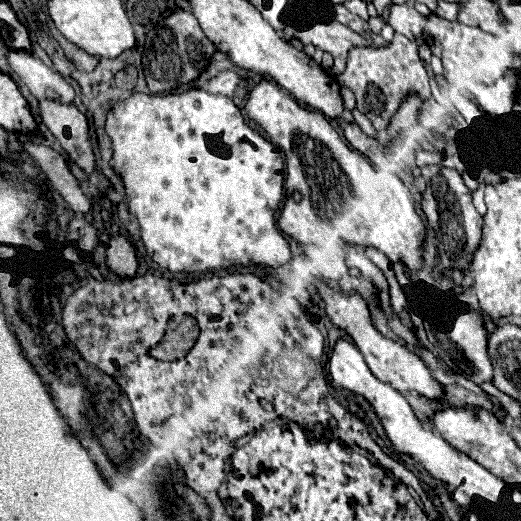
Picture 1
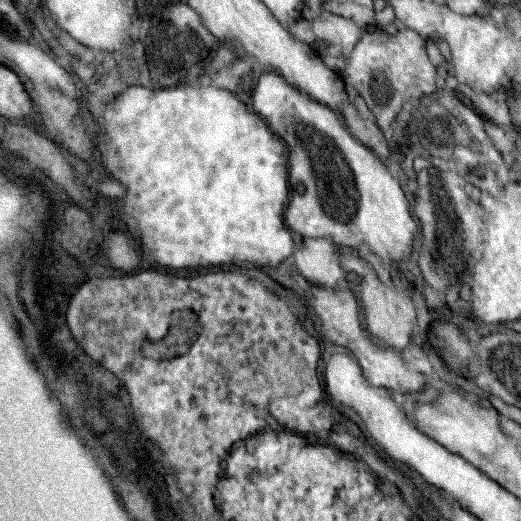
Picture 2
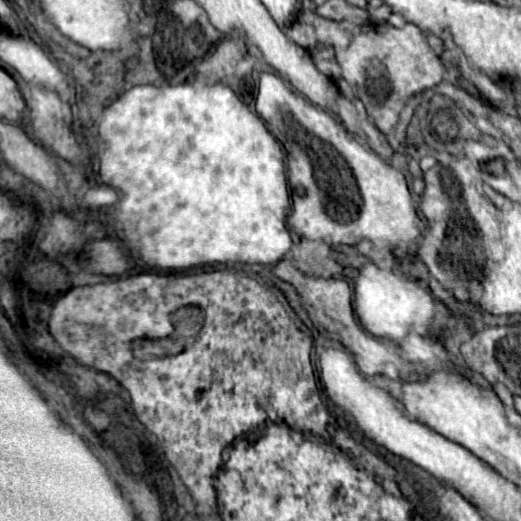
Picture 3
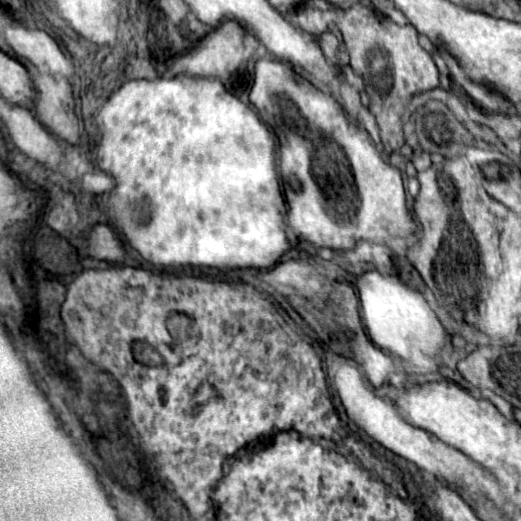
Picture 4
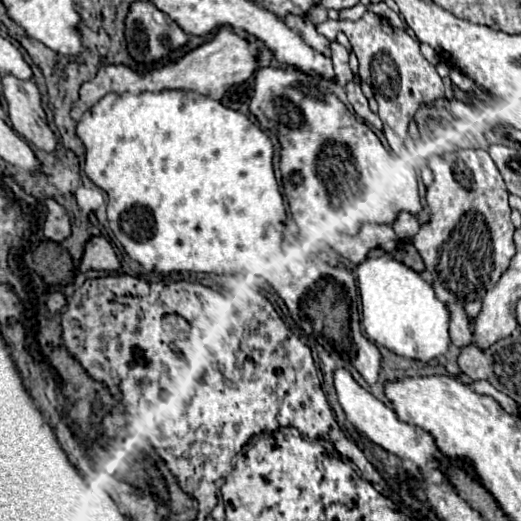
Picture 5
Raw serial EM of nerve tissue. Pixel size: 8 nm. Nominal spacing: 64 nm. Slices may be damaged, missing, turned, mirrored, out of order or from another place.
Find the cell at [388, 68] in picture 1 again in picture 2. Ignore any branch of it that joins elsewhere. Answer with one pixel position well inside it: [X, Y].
[402, 59]

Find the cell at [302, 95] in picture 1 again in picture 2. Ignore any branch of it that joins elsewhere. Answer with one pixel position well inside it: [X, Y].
[229, 12]

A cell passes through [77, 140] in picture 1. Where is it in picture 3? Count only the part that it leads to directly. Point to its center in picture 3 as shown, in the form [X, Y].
[52, 121]

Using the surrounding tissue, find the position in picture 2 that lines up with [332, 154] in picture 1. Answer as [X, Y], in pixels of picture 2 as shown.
[337, 149]

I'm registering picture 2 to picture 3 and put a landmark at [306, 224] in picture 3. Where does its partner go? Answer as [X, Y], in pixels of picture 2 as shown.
[306, 222]

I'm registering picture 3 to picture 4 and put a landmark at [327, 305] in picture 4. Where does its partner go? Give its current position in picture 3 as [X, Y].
[319, 300]

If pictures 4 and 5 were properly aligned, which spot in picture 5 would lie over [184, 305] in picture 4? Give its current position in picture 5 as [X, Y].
[182, 308]

